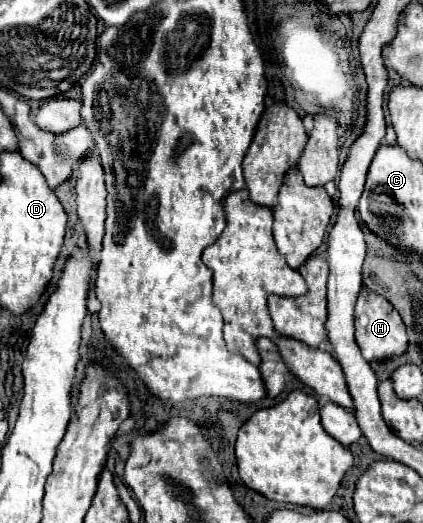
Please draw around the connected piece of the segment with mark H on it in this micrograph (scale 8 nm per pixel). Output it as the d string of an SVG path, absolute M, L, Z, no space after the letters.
M363 288L357 296L355 304L355 340L367 360L385 360L393 356L401 356L407 350L407 332L401 316L393 308L393 304L377 292L369 292Z

